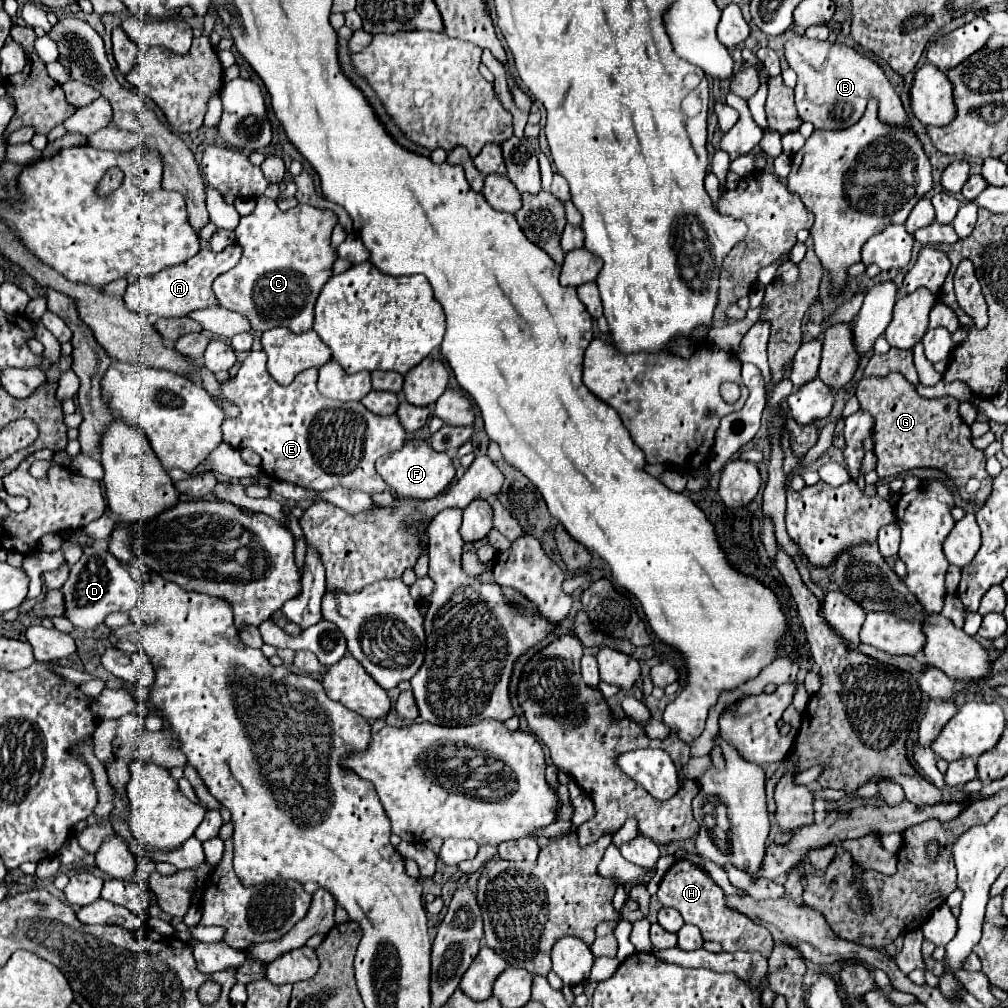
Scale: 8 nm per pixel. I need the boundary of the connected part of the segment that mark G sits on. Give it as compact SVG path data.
M890 372L886 376L864 376L858 382L856 398L860 408L870 412L876 420L872 436L878 458L876 472L880 480L920 466L940 468L956 482L964 500L976 504L984 504L984 500L988 500L992 478L984 468L986 456L982 450L972 446L970 428L962 422L958 414L960 402L954 396L934 400L922 398L900 372Z

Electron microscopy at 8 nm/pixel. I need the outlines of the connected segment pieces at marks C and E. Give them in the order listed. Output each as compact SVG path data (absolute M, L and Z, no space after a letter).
M260 196L256 210L250 216L242 216L236 228L236 238L242 248L240 264L234 266L230 272L224 272L222 276L218 276L212 284L218 304L246 316L252 324L252 330L256 332L266 332L276 326L284 326L296 334L310 330L314 320L316 298L322 286L330 280L332 264L338 258L336 248L332 248L330 244L332 228L336 226L336 222L338 222L338 216L332 210L320 210L314 206L298 204L288 212L280 212L274 200Z
M262 350L250 352L248 358L242 362L238 374L220 384L220 396L224 398L224 392L226 392L226 400L240 408L240 414L236 418L224 416L224 422L222 422L224 442L236 450L242 450L242 448L256 450L262 458L260 462L262 472L282 482L290 482L312 490L326 490L342 484L346 488L362 490L368 494L384 492L388 484L376 472L374 462L380 456L402 448L406 432L398 416L396 414L378 416L366 410L360 402L340 402L340 400L324 398L322 394L318 394L316 376L318 376L318 368L308 368L300 372L290 386L278 386L266 370L266 354Z

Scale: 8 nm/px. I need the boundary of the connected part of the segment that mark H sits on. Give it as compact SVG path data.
M678 860L664 876L660 890L658 890L658 900L664 906L676 908L686 924L694 924L700 928L704 940L714 940L720 942L726 952L736 952L736 950L748 950L748 952L762 952L762 956L768 956L774 940L770 932L758 924L754 924L750 918L742 916L740 912L728 910L724 904L724 892L718 884L712 882L712 878L694 866L688 860Z

